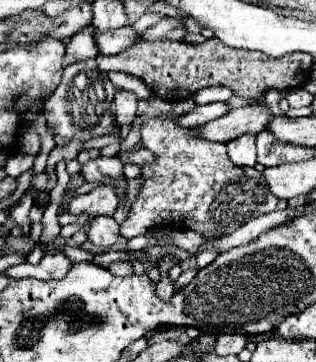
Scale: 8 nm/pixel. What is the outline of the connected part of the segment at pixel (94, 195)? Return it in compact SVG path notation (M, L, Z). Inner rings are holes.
M96 187L86 195L76 197L76 201L70 201L68 211L72 215L86 213L88 217L98 217L98 215L114 215L118 205L116 193L112 187Z

